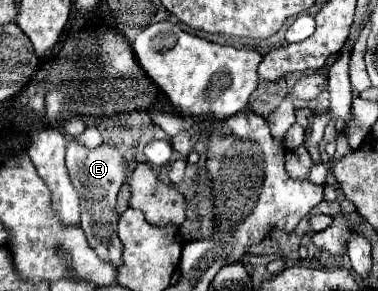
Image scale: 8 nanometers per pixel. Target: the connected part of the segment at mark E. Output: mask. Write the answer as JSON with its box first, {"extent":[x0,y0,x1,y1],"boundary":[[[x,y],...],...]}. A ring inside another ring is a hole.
{"extent":[65,139,127,267],"boundary":[[[69,139],[65,161],[69,179],[73,179],[73,187],[77,187],[77,193],[81,195],[81,229],[85,231],[87,241],[95,249],[95,253],[117,267],[121,263],[121,241],[117,237],[115,199],[127,173],[123,155],[111,143],[101,143],[99,147],[89,149],[81,145],[77,139]]]}

